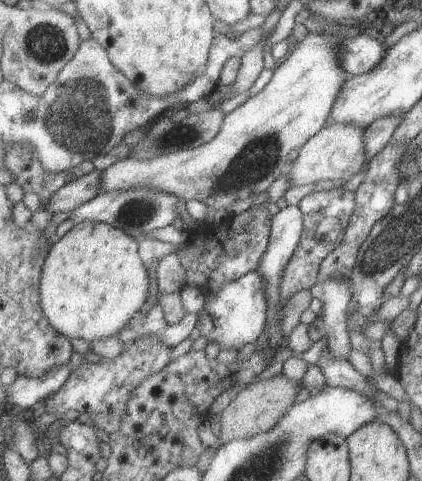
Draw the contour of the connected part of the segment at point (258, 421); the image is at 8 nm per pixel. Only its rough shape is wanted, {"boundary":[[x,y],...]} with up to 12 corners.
{"boundary":[[278,373],[245,386],[221,414],[221,436],[270,431],[300,382]]}

